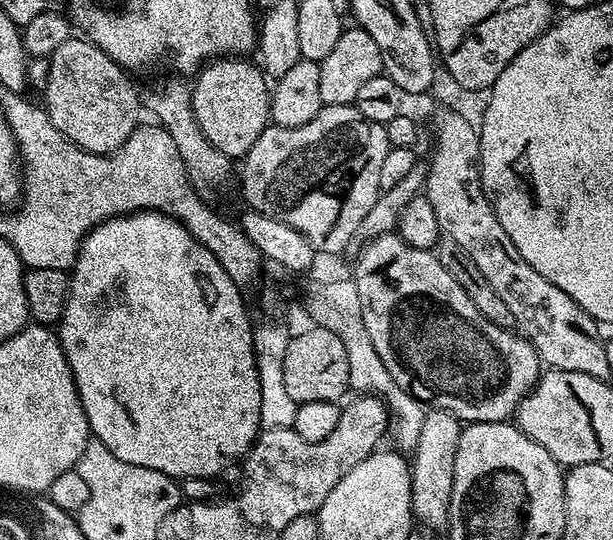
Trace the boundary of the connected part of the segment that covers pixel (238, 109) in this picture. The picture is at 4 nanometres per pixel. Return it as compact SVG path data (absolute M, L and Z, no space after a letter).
M217 59L195 74L191 87L194 119L198 119L202 135L228 157L242 159L246 156L272 116L272 91L264 70L259 64L252 62L251 65L248 59Z

